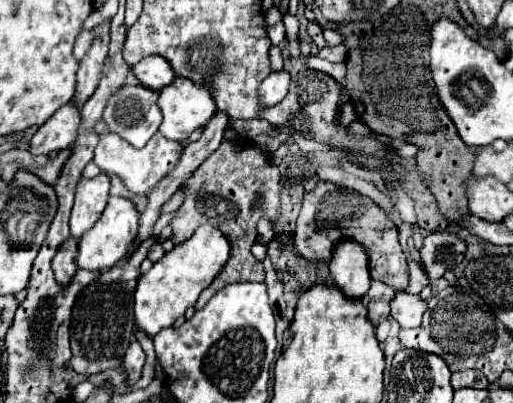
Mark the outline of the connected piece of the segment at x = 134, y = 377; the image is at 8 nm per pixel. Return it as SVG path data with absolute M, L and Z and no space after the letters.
M135 340L131 342L131 346L127 348L125 352L125 362L123 366L127 368L127 374L129 374L129 382L127 384L133 384L141 378L141 370L143 370L143 364L145 364L145 352L141 348L141 344Z

